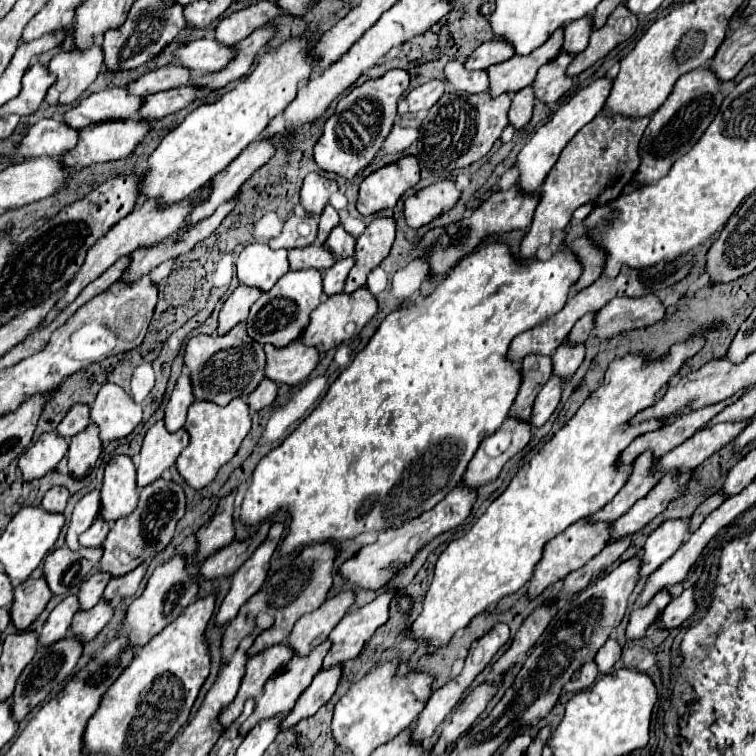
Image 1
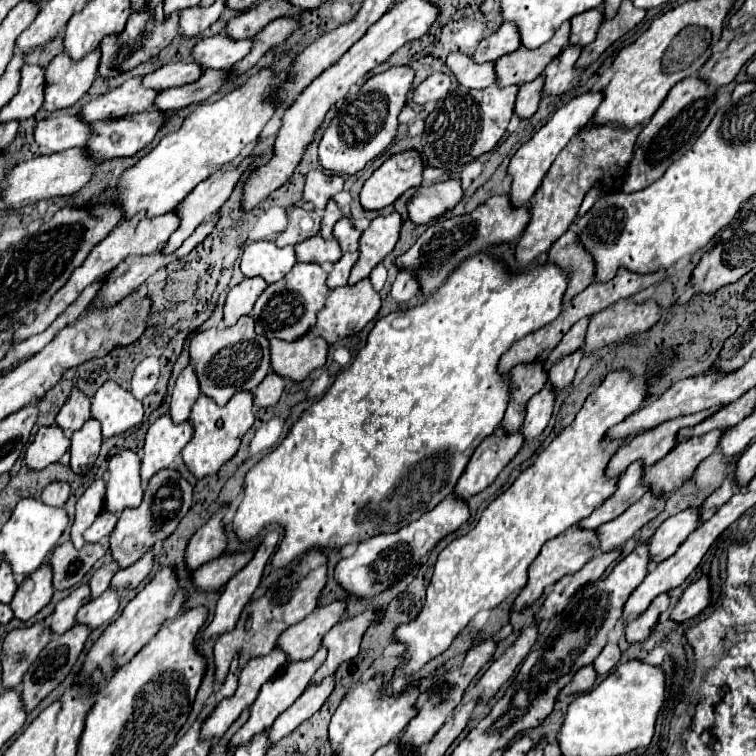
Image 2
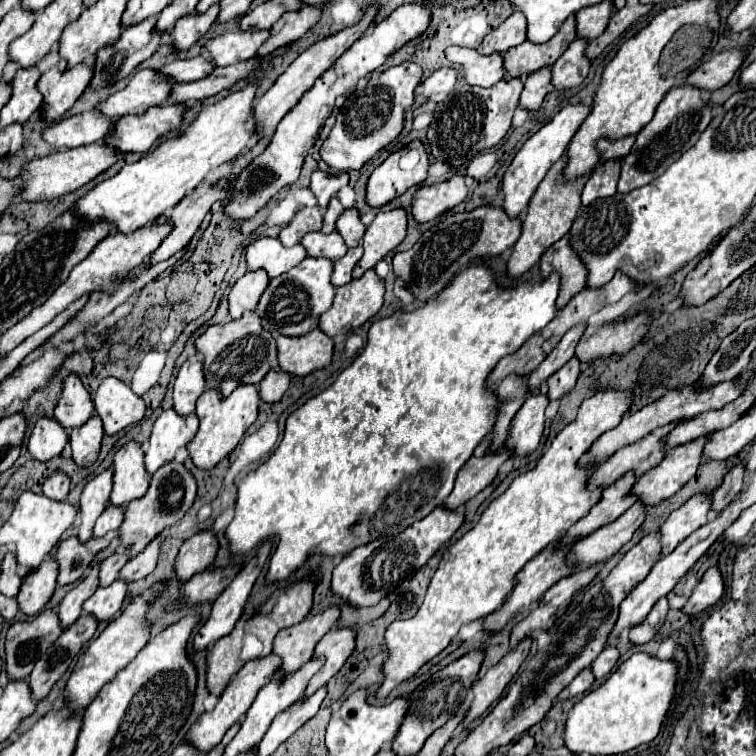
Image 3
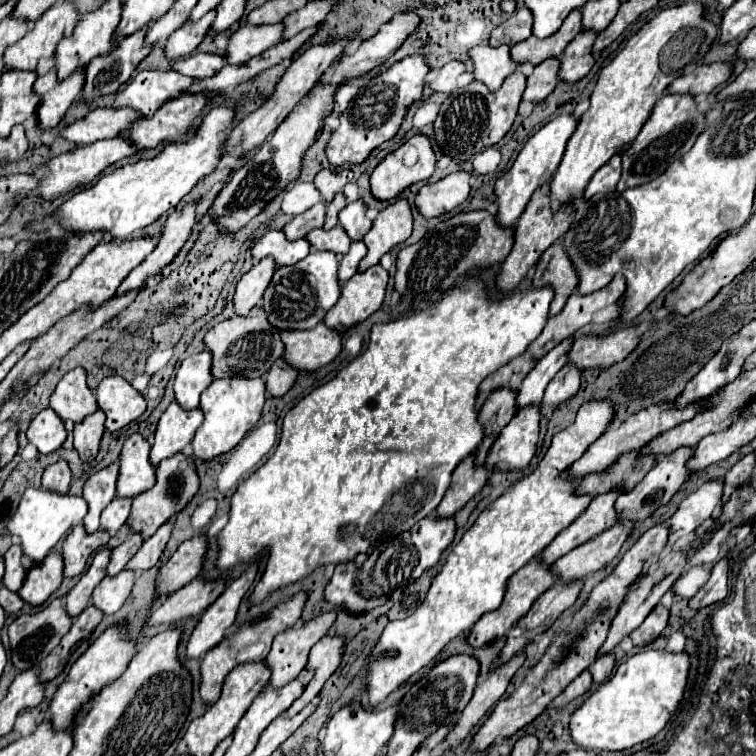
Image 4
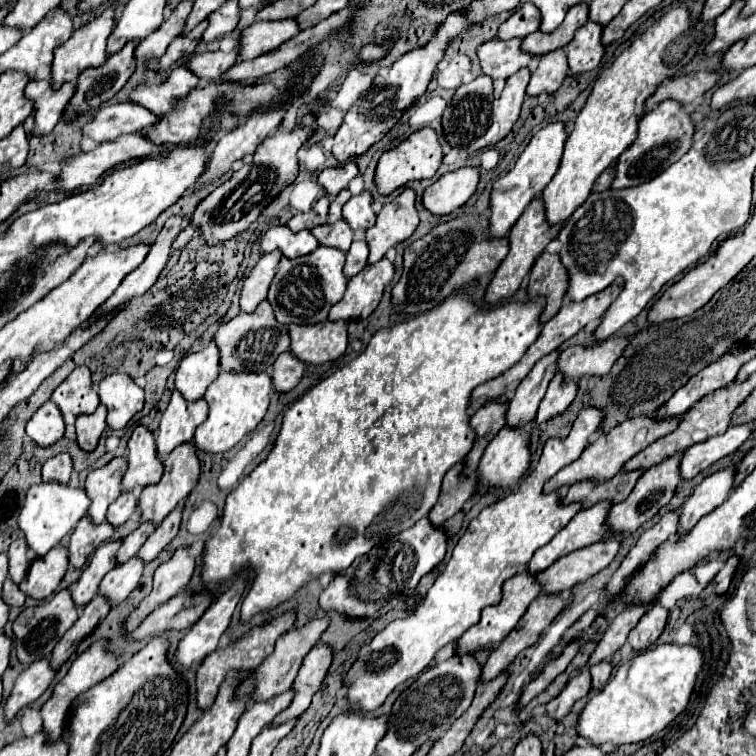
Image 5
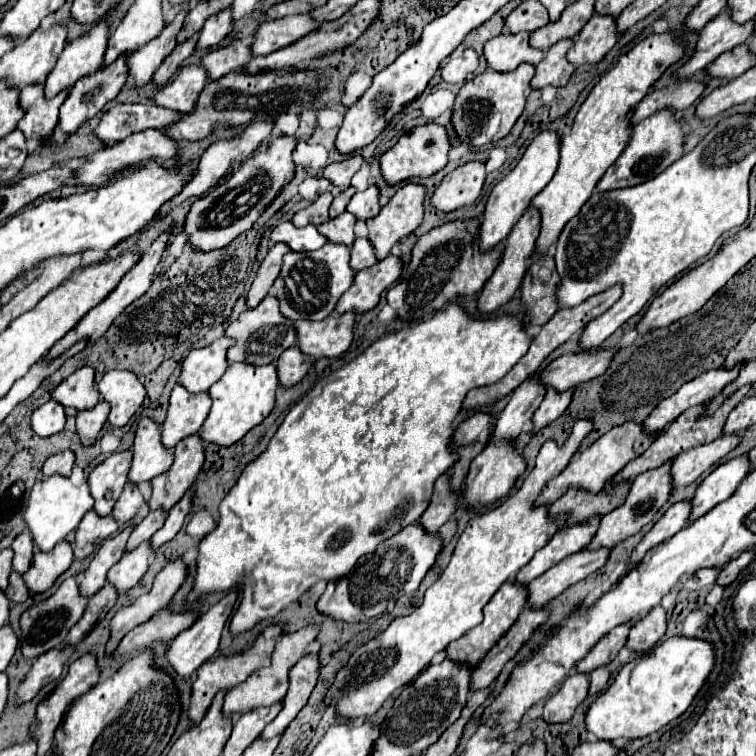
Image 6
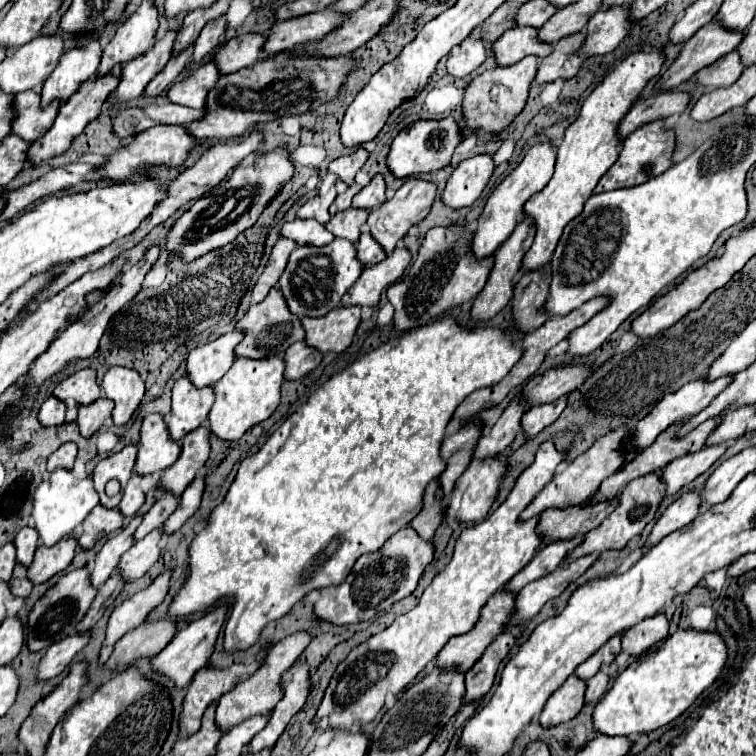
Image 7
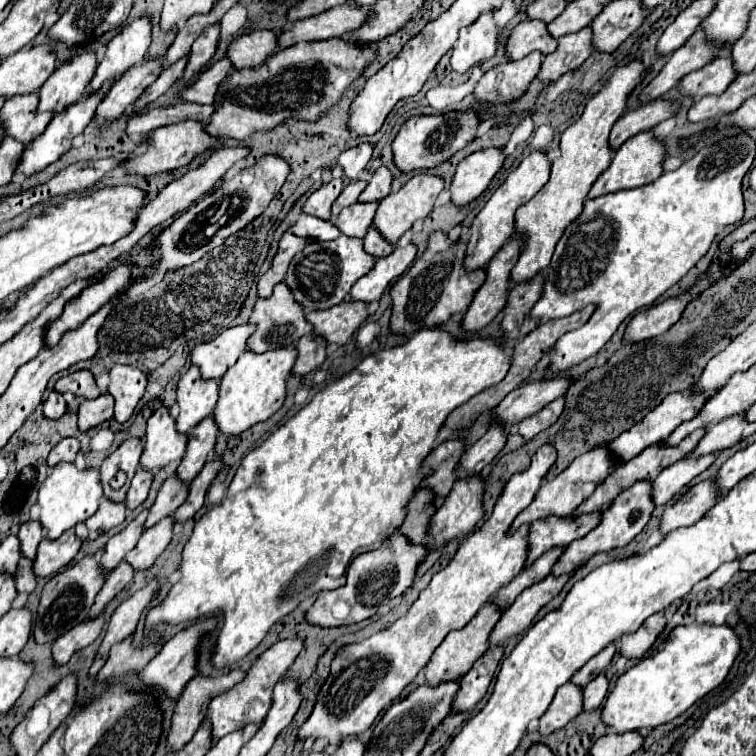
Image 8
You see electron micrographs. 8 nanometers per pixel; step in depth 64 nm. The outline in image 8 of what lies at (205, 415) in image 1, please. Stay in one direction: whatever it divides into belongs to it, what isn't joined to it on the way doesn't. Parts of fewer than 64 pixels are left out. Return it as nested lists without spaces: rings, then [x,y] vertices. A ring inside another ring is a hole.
[[[284,346],[256,354],[246,350],[238,362],[220,378],[220,400],[214,408],[214,418],[222,434],[240,434],[256,422],[268,420],[286,398],[286,380],[296,362],[296,348]]]

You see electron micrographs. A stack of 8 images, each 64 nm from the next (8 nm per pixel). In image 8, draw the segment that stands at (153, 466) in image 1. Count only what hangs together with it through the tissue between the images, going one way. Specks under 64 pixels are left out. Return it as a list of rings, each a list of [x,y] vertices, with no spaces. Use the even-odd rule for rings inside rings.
[[[190,366],[190,370],[178,382],[178,432],[188,432],[204,416],[212,414],[218,398],[218,380],[200,378],[200,370]]]

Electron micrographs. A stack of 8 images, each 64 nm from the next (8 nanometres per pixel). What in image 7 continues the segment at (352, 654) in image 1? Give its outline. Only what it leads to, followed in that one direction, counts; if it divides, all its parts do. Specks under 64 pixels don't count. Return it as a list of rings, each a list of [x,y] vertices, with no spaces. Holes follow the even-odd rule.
[[[294,664],[280,680],[282,684],[282,698],[276,704],[276,708],[270,712],[270,720],[264,726],[262,732],[258,732],[250,744],[246,744],[244,754],[256,754],[264,748],[272,748],[278,740],[278,736],[284,732],[288,726],[290,718],[304,706],[306,696],[308,696],[308,666],[304,664]]]

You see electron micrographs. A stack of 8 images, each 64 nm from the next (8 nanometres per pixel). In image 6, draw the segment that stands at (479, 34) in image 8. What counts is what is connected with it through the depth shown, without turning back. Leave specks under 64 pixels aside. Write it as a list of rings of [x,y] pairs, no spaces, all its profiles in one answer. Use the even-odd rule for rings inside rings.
[[[462,48],[460,54],[452,54],[444,68],[442,68],[442,78],[450,84],[464,82],[476,68],[478,68],[478,52],[474,48]]]

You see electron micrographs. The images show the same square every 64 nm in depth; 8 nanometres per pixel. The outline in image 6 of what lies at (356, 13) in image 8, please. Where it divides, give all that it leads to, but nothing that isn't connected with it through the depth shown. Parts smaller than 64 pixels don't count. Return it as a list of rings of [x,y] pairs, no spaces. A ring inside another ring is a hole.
[[[312,14],[268,20],[258,28],[254,36],[252,54],[272,54],[284,46],[290,46],[292,42],[296,42],[296,38],[304,38],[304,34],[310,34],[312,30],[316,30],[316,26],[322,26],[322,22],[316,22]]]

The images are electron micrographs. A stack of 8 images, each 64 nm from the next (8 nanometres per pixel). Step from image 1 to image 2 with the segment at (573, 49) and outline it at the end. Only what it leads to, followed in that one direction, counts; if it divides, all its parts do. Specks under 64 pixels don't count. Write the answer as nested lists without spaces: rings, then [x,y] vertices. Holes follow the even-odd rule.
[[[602,8],[596,10],[588,10],[588,14],[578,14],[576,18],[572,18],[572,36],[570,36],[570,44],[578,44],[578,46],[586,46],[588,42],[592,42],[598,34],[598,26],[604,22],[604,12]]]

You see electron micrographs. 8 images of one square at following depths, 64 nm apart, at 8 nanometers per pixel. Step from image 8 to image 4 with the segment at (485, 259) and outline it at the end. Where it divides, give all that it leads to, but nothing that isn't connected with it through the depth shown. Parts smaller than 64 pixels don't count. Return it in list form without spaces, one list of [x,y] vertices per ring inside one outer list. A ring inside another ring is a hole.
[[[562,114],[562,116],[556,116],[554,120],[550,120],[544,128],[540,128],[528,142],[526,146],[520,150],[516,162],[512,164],[512,168],[496,180],[496,186],[494,186],[494,194],[496,194],[496,202],[498,202],[498,212],[496,212],[496,222],[504,228],[512,228],[516,224],[516,220],[520,218],[520,214],[524,212],[528,200],[532,198],[534,190],[540,188],[542,184],[546,184],[552,174],[556,172],[560,160],[562,160],[562,154],[564,154],[564,148],[566,148],[566,142],[568,138],[572,136],[572,132],[576,130],[576,118],[572,114]]]

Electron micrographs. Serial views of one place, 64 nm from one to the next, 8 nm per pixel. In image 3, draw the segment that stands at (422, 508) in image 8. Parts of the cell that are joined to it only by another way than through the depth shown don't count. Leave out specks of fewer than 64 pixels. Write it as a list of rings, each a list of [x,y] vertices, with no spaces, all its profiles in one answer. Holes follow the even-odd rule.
[[[488,434],[478,448],[474,450],[472,458],[460,468],[460,474],[456,476],[454,482],[454,490],[452,494],[446,498],[446,502],[442,504],[442,508],[448,508],[452,512],[462,510],[462,506],[476,496],[478,492],[482,492],[498,474],[498,468],[508,460],[508,452],[494,452],[490,456],[484,456],[484,450],[488,448],[492,440],[492,434]]]

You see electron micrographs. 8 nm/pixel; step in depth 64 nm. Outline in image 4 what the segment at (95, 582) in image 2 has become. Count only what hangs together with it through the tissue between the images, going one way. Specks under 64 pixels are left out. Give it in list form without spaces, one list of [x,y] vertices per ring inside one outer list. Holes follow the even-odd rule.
[[[132,534],[122,546],[114,548],[114,550],[112,550],[112,556],[110,556],[110,562],[108,562],[108,576],[114,576],[114,574],[118,574],[120,570],[124,570],[126,564],[130,562],[130,558],[138,552],[140,546],[142,546],[140,534]]]

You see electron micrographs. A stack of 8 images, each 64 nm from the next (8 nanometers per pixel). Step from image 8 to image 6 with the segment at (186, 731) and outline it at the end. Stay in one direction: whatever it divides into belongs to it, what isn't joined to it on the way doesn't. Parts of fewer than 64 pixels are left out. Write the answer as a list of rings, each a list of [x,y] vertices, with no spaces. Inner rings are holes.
[[[270,626],[270,628],[266,628],[266,632],[256,640],[256,644],[254,644],[248,652],[244,652],[244,654],[240,654],[240,656],[216,656],[214,660],[208,660],[208,662],[204,662],[204,664],[198,668],[196,678],[194,678],[194,684],[192,684],[192,696],[190,696],[190,708],[188,708],[190,728],[196,726],[196,724],[204,718],[204,714],[206,714],[206,710],[208,710],[212,698],[214,698],[220,690],[228,692],[230,688],[234,688],[234,686],[238,686],[240,682],[244,682],[254,670],[268,666],[270,654],[272,654],[272,650],[274,650],[276,640],[280,638],[280,634],[282,634],[282,626]]]

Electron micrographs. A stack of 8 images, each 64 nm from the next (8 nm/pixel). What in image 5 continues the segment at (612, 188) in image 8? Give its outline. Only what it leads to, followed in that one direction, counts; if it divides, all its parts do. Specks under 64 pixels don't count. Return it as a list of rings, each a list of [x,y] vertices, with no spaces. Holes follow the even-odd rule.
[[[664,100],[656,110],[642,116],[638,124],[638,138],[616,160],[616,178],[610,188],[630,188],[648,182],[672,166],[692,146],[694,122],[676,100]]]

